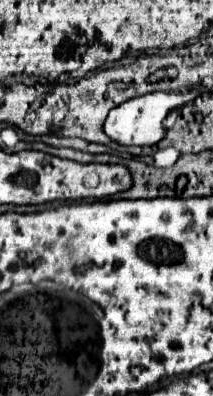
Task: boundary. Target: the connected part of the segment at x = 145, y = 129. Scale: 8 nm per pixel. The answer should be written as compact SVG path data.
M151 92L145 96L139 96L137 100L127 100L125 104L119 104L109 112L105 120L105 134L125 146L155 146L165 138L165 126L163 120L167 114L175 108L185 106L191 102L195 94L175 94L175 92Z

